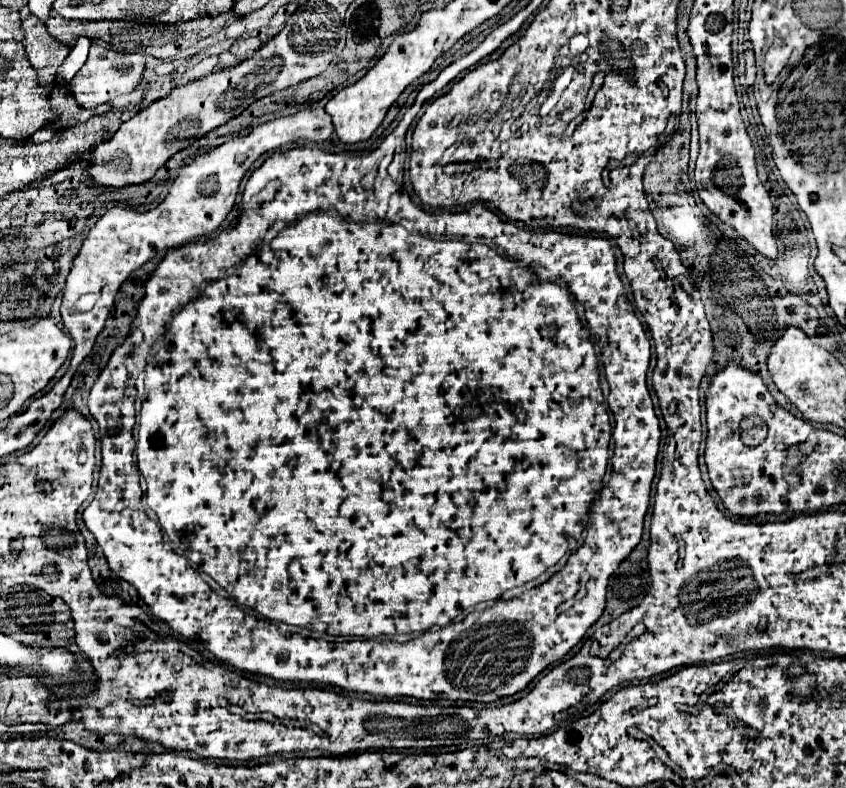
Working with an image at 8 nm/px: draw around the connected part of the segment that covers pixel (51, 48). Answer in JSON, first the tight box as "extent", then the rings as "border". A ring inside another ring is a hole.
{"extent":[22,16,70,90],"border":[[[28,16],[22,20],[22,30],[24,30],[24,48],[26,48],[26,58],[34,68],[38,68],[40,74],[40,84],[50,90],[54,86],[56,78],[56,68],[66,60],[70,48],[56,38],[50,36],[46,26],[36,18]]]}

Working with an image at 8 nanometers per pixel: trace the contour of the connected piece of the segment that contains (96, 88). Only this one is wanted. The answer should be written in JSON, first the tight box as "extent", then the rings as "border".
{"extent":[70,44,144,110],"border":[[[92,44],[88,60],[78,70],[78,74],[72,78],[70,88],[72,88],[72,94],[74,94],[76,102],[82,108],[94,110],[98,104],[104,104],[118,94],[132,92],[138,86],[138,82],[142,78],[142,72],[144,72],[144,56],[142,54],[122,54],[122,52],[106,50],[98,44]]]}

